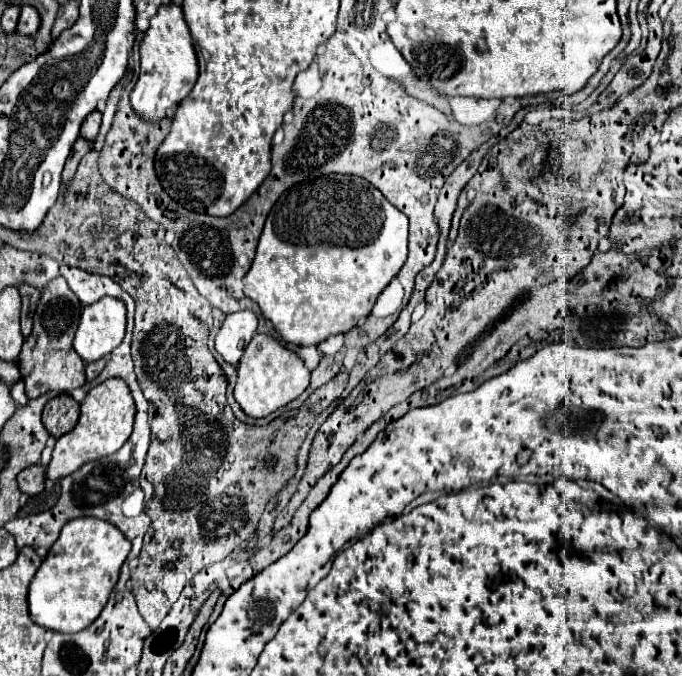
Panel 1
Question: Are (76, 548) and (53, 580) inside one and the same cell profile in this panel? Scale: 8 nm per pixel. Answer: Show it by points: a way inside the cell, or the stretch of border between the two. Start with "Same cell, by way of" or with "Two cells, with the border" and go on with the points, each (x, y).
Same cell, by way of (66, 563)

